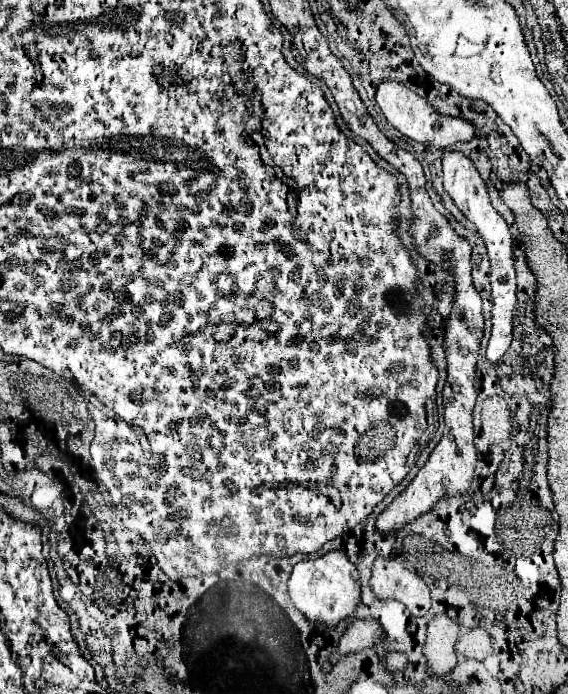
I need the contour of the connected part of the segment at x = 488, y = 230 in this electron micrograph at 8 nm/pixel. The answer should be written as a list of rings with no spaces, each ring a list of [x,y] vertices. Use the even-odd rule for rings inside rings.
[[[445,151],[441,163],[443,163],[445,191],[455,201],[455,205],[461,209],[461,213],[469,221],[473,221],[473,225],[477,227],[479,235],[483,237],[483,241],[487,245],[487,253],[491,259],[489,277],[491,277],[491,295],[493,295],[493,311],[491,311],[493,329],[491,329],[491,341],[489,341],[485,357],[487,357],[487,361],[495,363],[505,355],[505,351],[511,345],[511,327],[513,327],[513,315],[515,315],[515,307],[517,307],[517,275],[515,275],[515,261],[513,261],[513,241],[511,241],[507,223],[491,205],[487,185],[481,179],[479,171],[475,169],[473,161],[469,157],[465,157],[461,151]]]

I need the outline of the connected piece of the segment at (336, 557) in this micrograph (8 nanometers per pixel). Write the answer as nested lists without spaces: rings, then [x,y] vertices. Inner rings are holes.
[[[329,551],[315,561],[299,561],[293,567],[289,579],[291,601],[313,627],[323,625],[327,629],[333,629],[343,619],[353,617],[355,607],[359,607],[359,591],[359,573],[343,551]]]

